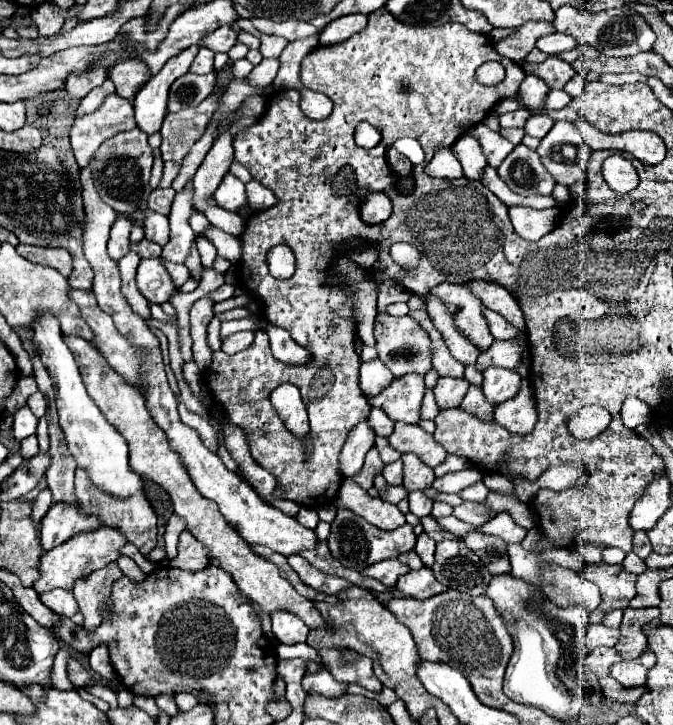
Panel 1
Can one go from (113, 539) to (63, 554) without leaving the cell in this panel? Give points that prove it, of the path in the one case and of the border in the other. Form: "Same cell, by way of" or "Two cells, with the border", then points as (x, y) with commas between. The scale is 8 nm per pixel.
Same cell, by way of (88, 551)

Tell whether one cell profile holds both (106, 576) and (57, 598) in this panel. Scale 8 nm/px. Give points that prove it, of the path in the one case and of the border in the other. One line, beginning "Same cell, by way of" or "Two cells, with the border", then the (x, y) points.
Two cells, with the border (72, 590), (72, 593), (74, 594), (76, 601), (78, 602), (78, 607), (80, 608), (82, 615), (84, 615), (83, 625)

